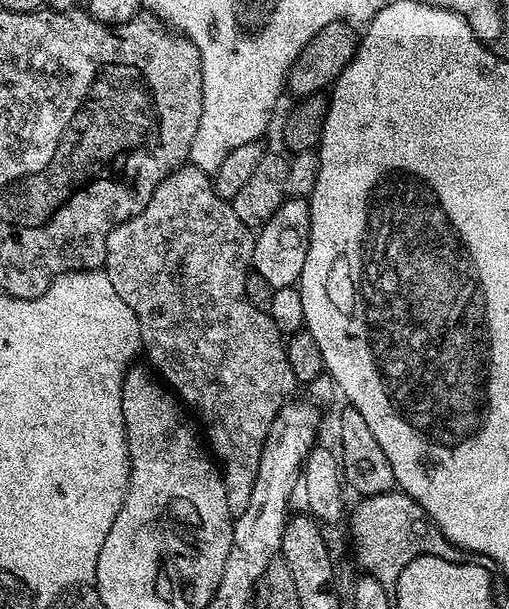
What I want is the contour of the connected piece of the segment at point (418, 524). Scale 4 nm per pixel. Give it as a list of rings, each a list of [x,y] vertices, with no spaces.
[[[393,491],[378,497],[363,498],[359,503],[360,510],[352,525],[352,533],[356,536],[356,561],[373,581],[392,587],[404,568],[416,557],[427,555],[452,559],[457,556],[457,546],[436,528],[427,511],[405,493]]]

